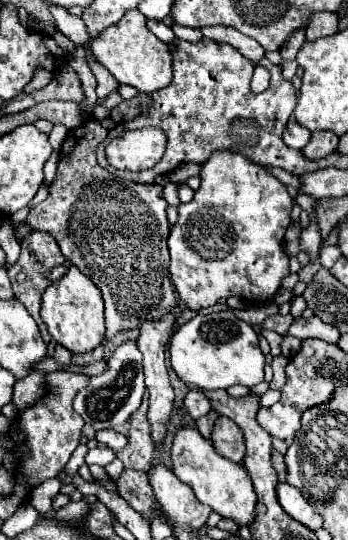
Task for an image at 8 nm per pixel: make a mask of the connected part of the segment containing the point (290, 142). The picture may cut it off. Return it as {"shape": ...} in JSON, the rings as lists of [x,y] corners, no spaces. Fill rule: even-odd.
{"shape":[[[292,120],[286,124],[286,130],[282,132],[284,144],[294,148],[294,150],[302,150],[308,144],[308,138],[310,138],[310,132],[304,130],[304,126],[300,126],[298,122],[292,122]]]}

